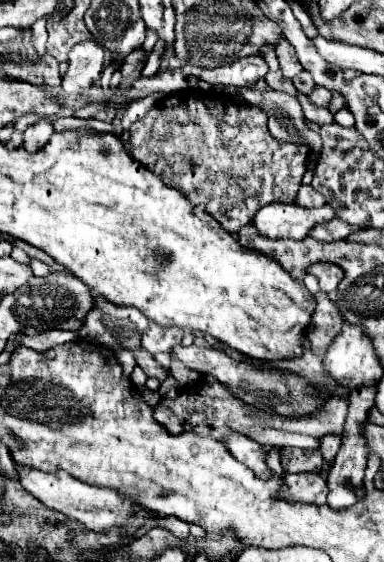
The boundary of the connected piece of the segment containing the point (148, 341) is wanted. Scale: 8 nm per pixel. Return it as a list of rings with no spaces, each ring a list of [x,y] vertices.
[[[150,323],[150,327],[142,335],[142,347],[146,347],[146,351],[150,351],[150,353],[170,351],[180,341],[182,341],[182,329],[162,327],[156,323]]]

